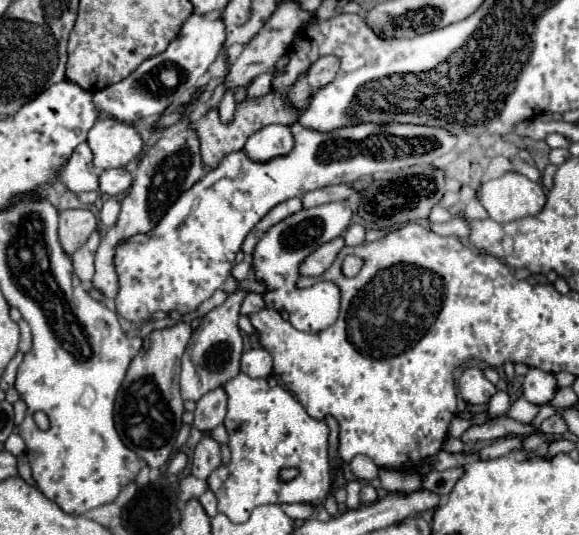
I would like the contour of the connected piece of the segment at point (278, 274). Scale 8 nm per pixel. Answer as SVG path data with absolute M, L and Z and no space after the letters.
M346 200L322 204L316 208L304 208L282 222L274 224L256 244L252 252L252 272L258 282L266 286L264 302L266 308L274 308L278 312L288 314L290 324L296 330L302 332L320 332L324 328L330 328L336 322L336 316L340 314L340 288L332 282L314 284L312 288L298 288L296 282L300 278L300 264L308 254L312 254L322 244L342 236L342 232L348 228L352 218L352 210Z

